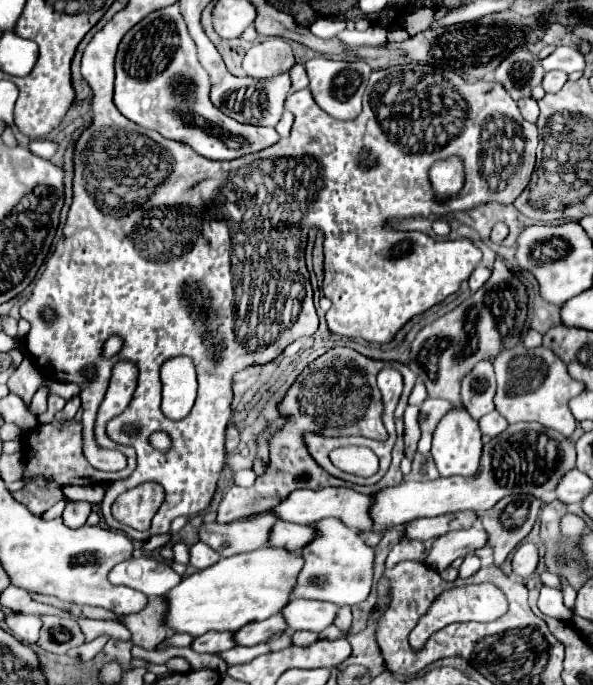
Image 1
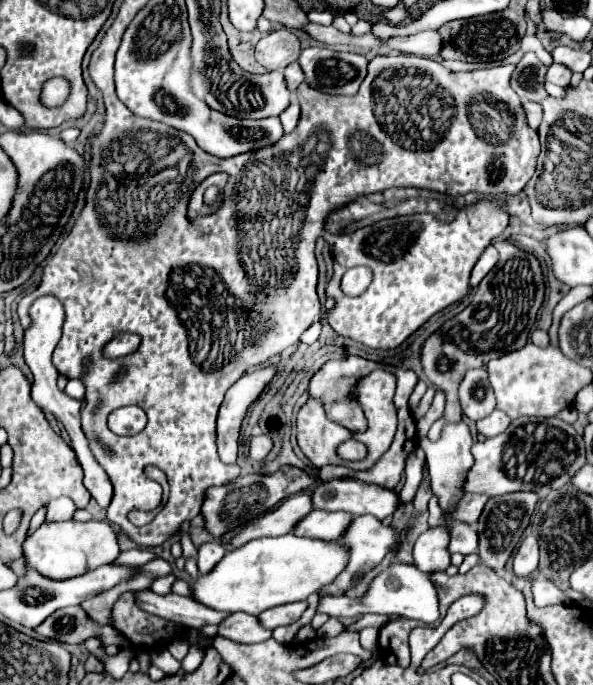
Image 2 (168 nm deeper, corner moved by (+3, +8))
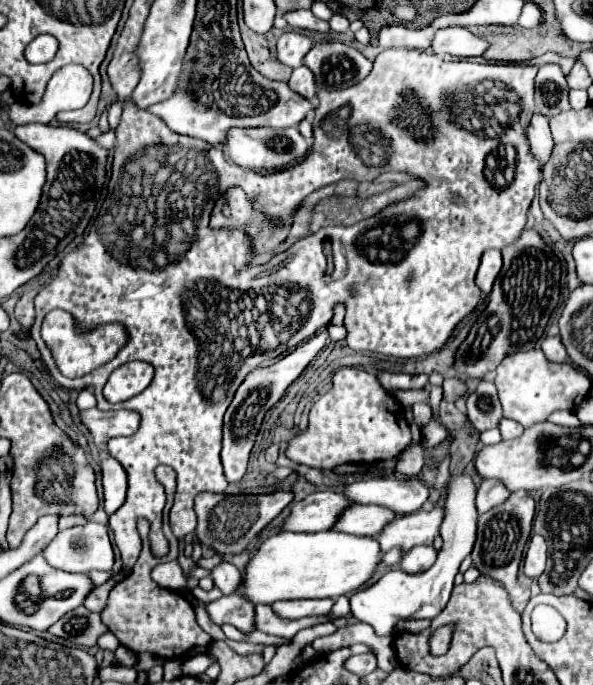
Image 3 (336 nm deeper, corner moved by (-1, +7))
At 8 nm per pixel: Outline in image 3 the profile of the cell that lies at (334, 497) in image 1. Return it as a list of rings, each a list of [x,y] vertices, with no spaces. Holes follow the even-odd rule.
[[[392,475],[350,483],[344,493],[354,503],[382,505],[392,509],[396,515],[406,515],[418,511],[428,501],[430,487],[420,479],[400,479]]]

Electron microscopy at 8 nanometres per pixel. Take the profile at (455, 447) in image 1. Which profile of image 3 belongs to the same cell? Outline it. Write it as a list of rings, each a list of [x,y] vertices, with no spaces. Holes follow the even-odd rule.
[[[466,475],[450,477],[446,493],[448,493],[446,501],[444,501],[446,517],[440,527],[444,545],[442,545],[442,551],[438,553],[438,559],[432,565],[432,569],[418,573],[418,575],[408,575],[400,569],[388,571],[386,575],[382,575],[380,581],[376,581],[374,585],[370,585],[366,589],[356,591],[350,597],[352,615],[358,621],[372,625],[378,635],[390,635],[392,629],[396,627],[396,623],[402,619],[434,619],[446,607],[446,603],[450,599],[450,593],[454,587],[454,577],[460,569],[460,563],[472,553],[472,547],[474,547],[478,511],[474,505],[476,485],[474,485],[472,477],[466,477]]]

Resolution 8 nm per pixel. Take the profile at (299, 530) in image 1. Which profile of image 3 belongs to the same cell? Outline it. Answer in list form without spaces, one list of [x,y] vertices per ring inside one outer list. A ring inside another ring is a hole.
[[[352,505],[344,511],[344,515],[340,515],[332,529],[354,535],[378,535],[388,523],[392,523],[392,519],[396,519],[396,513],[388,511],[386,507]]]

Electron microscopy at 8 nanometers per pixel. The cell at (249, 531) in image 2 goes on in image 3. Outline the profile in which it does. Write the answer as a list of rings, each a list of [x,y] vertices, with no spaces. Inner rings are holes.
[[[316,491],[292,507],[292,513],[284,521],[282,529],[296,533],[328,531],[350,505],[354,503],[344,493]]]

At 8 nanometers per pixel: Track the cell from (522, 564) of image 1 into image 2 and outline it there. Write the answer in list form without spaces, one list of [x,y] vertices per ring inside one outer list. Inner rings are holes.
[[[528,536],[516,556],[514,556],[514,574],[516,576],[530,576],[538,568],[538,542],[534,536]]]

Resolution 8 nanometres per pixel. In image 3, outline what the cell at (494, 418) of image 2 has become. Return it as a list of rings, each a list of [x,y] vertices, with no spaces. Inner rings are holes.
[[[502,419],[500,421],[500,433],[502,433],[502,439],[516,439],[524,433],[524,427],[512,419]]]

